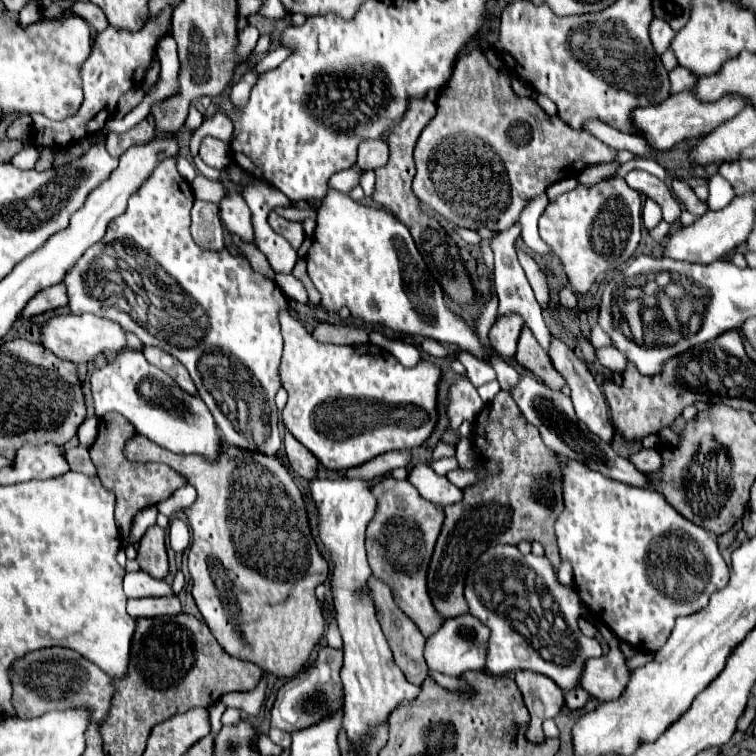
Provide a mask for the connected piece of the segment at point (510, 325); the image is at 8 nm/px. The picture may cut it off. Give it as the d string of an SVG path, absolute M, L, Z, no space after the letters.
M498 318L488 334L492 350L504 358L514 358L520 330L522 318Z

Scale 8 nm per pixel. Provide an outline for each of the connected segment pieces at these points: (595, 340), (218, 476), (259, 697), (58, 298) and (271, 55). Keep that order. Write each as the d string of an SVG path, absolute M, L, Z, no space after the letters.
M594 326L590 330L590 336L588 336L588 342L594 346L594 348L602 348L602 346L610 346L610 338L606 338L606 334L602 334L598 330L598 326Z
M136 434L134 438L126 440L126 446L124 446L124 454L130 462L164 462L168 464L172 470L176 470L180 476L186 478L186 482L190 486L194 486L198 490L198 498L192 506L184 508L184 514L188 518L188 524L190 524L190 530L192 530L192 546L190 546L190 552L188 552L188 570L190 570L190 576L192 576L192 596L194 596L194 602L204 618L204 622L208 624L210 632L214 634L214 638L222 644L222 648L230 654L230 656L236 656L240 660L248 660L248 662L254 662L258 664L264 672L272 672L276 674L278 678L290 678L294 674L298 674L302 670L302 666L306 664L310 652L314 650L314 646L320 642L322 634L324 634L324 616L322 616L322 608L320 608L320 602L318 598L314 596L314 590L318 584L322 584L326 578L328 578L328 562L326 558L320 554L318 550L318 544L316 540L312 538L312 532L310 532L310 524L308 524L308 514L306 514L306 504L304 504L304 498L302 498L302 492L298 490L298 486L294 484L288 468L276 458L276 456L266 456L266 454L258 454L258 452L252 452L252 450L242 450L238 446L226 446L226 450L222 450L222 456L218 456L216 460L208 460L206 456L202 454L190 454L190 456L176 456L176 454L170 454L168 450L164 450L162 446L150 442L148 438Z
M264 676L254 690L250 690L250 692L224 694L222 702L224 702L224 706L228 706L228 708L238 708L238 710L246 712L248 716L258 716L258 712L260 712L260 708L262 708L262 704L264 704L266 686L268 686L268 678Z
M56 284L56 286L50 286L50 288L46 288L46 290L40 290L40 292L24 306L20 318L30 320L30 318L34 318L34 316L38 316L38 314L42 314L42 312L56 310L56 308L64 308L64 306L68 306L68 302L66 302L66 290L64 290L62 284Z
M274 46L274 48L266 54L266 58L264 58L260 64L256 64L256 70L258 70L258 72L266 72L266 70L272 70L272 68L278 68L288 56L290 56L290 48Z

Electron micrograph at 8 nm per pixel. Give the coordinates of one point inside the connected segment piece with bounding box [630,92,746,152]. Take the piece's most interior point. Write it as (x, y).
(664, 125)

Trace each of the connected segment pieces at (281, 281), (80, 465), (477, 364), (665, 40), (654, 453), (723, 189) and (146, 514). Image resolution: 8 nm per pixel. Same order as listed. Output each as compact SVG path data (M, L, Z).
M276 274L276 284L280 286L280 290L282 290L288 298L292 298L292 300L296 300L296 302L300 302L300 304L306 304L306 302L308 302L304 284L302 284L298 278L294 278L292 274Z
M76 446L74 450L68 450L68 456L66 456L66 458L68 458L72 470L84 472L84 474L94 474L94 476L96 476L96 468L94 468L94 464L92 464L86 448Z
M466 351L456 353L456 357L464 365L466 376L470 378L476 388L490 382L490 380L496 380L496 372L492 370L492 366L488 362L482 362Z
M654 18L650 24L650 40L652 40L652 46L658 56L662 56L670 48L672 38L674 38L674 30L670 30L670 26L666 26L666 22Z
M642 448L640 452L636 452L636 454L630 454L630 458L628 458L640 472L644 472L644 474L648 474L648 472L654 472L660 464L662 464L662 460L660 460L660 454L658 454L658 450L654 450L654 448L650 448L650 450L646 450L646 448Z
M714 174L708 182L710 188L710 196L708 196L708 204L710 210L718 210L718 208L726 208L732 200L734 200L734 190L730 190L730 182L726 182L726 178L722 178L720 174Z
M146 508L146 510L138 512L136 518L134 518L134 522L132 522L130 536L128 536L128 540L124 540L124 548L134 546L134 544L144 536L144 532L146 532L150 526L156 524L156 516L158 516L158 510L156 510L156 508Z

